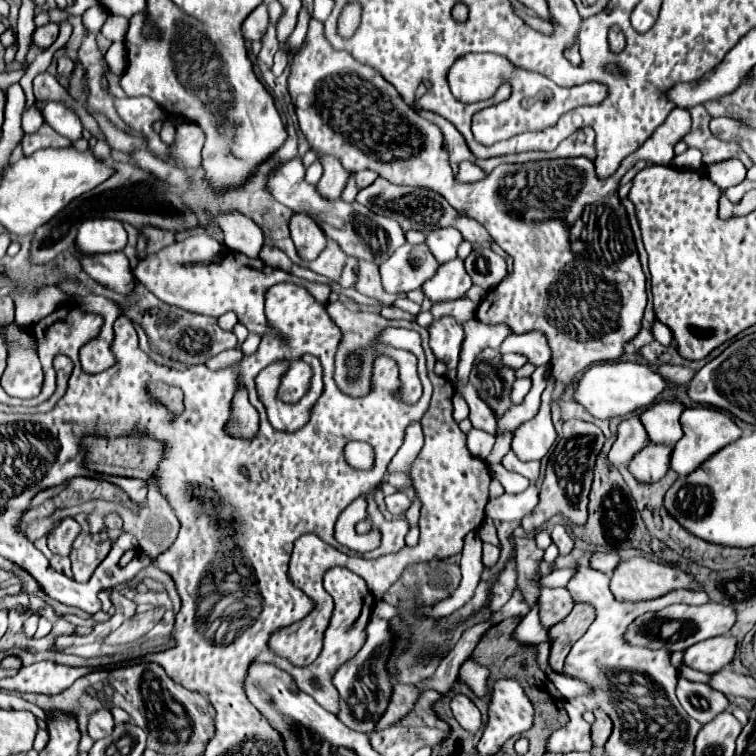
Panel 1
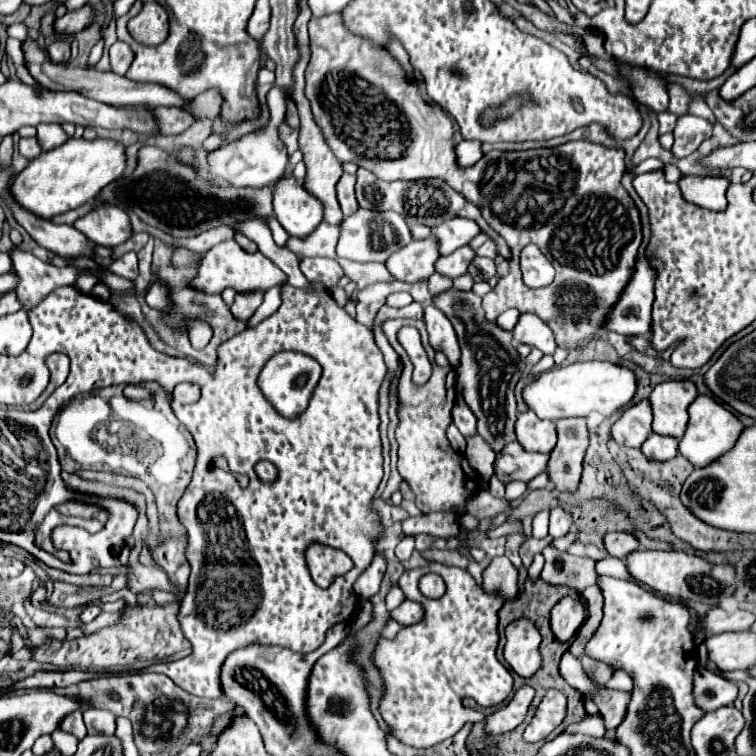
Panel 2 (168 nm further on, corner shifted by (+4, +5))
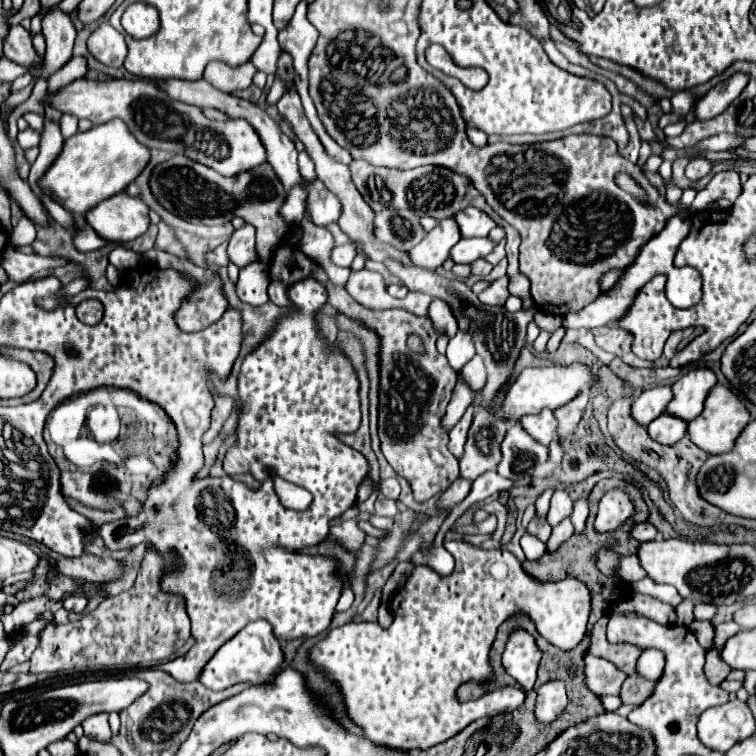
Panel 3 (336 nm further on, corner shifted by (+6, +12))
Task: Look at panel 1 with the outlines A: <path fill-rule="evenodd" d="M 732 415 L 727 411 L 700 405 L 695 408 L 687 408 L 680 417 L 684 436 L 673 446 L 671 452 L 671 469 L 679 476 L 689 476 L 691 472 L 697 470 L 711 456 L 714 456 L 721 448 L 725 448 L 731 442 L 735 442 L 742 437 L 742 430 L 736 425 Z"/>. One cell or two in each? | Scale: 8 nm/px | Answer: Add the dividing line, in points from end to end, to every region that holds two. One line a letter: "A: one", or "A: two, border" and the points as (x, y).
A: one

